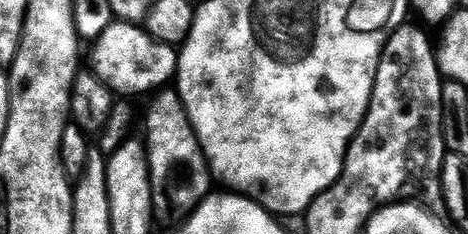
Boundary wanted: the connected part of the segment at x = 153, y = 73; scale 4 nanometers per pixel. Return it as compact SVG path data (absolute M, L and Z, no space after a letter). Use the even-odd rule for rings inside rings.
M113 21L92 48L93 66L98 74L96 77L118 95L145 94L148 90L157 92L168 87L176 79L178 51L165 42L157 42L148 30L132 22Z

